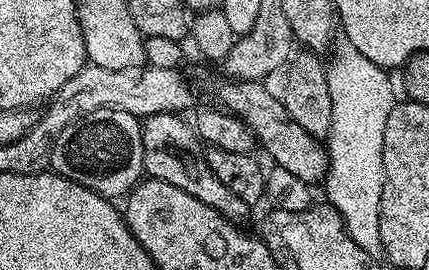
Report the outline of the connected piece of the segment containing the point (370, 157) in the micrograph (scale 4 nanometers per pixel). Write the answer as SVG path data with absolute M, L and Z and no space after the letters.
M343 38L337 39L331 45L330 56L333 60L327 61L328 85L330 86L330 102L332 103L332 121L330 122L330 130L326 137L326 147L328 150L328 174L326 177L326 185L328 184L327 203L338 210L338 214L344 220L346 230L350 234L350 238L354 238L354 242L358 242L358 246L362 246L362 250L376 254L381 251L380 246L380 207L382 206L382 186L384 185L384 167L382 166L382 138L386 134L386 118L390 118L390 110L397 103L398 97L392 93L392 80L385 69L374 66L374 62L370 62L368 58L358 54L358 50L354 50L354 46Z

